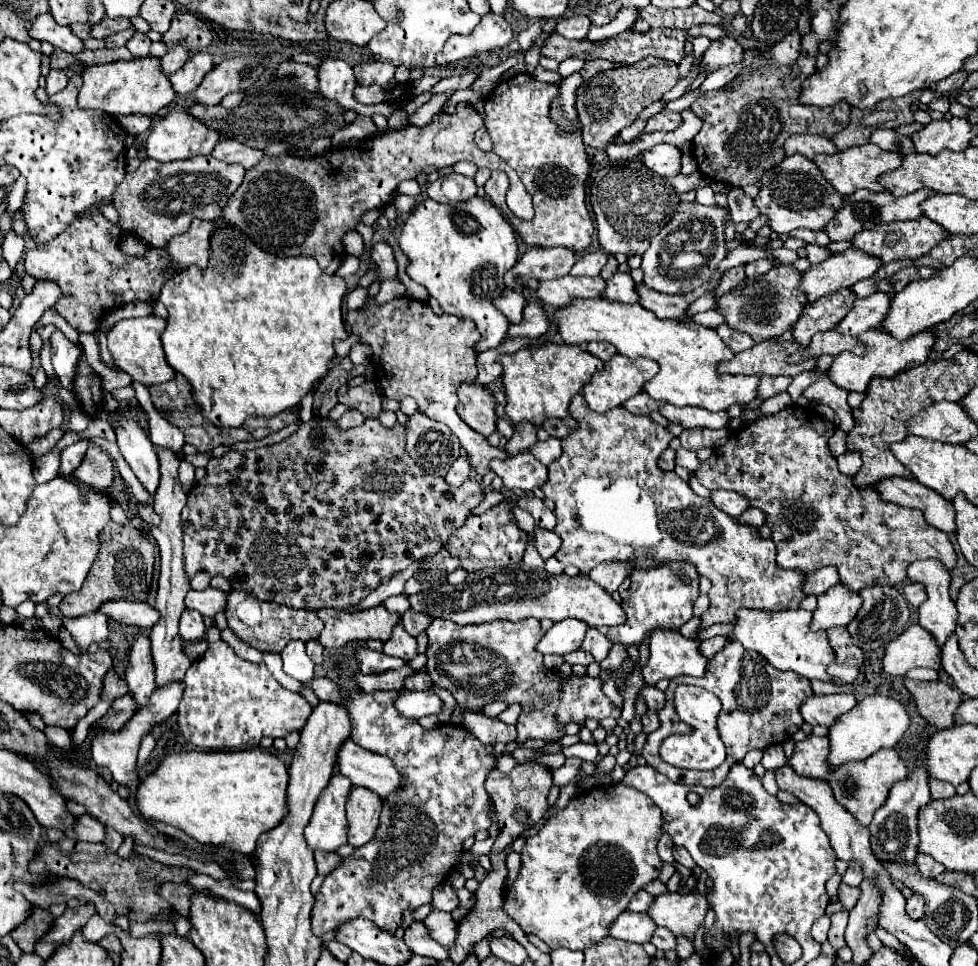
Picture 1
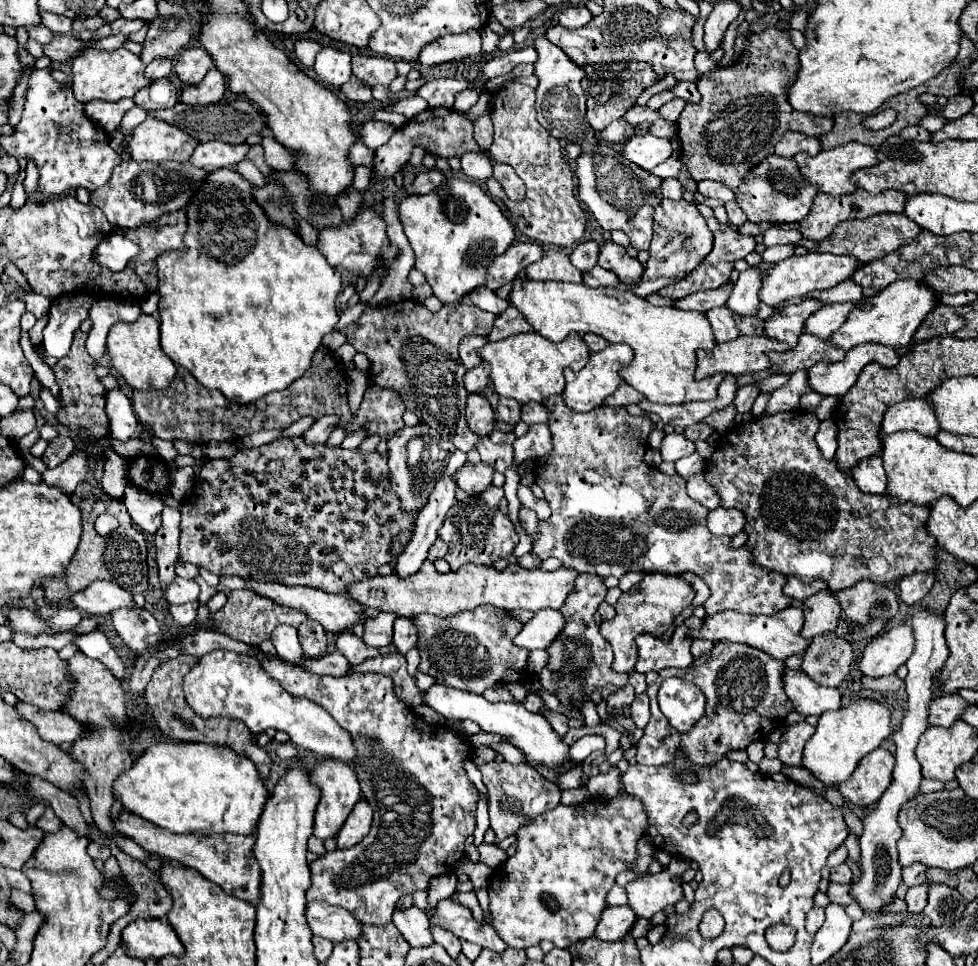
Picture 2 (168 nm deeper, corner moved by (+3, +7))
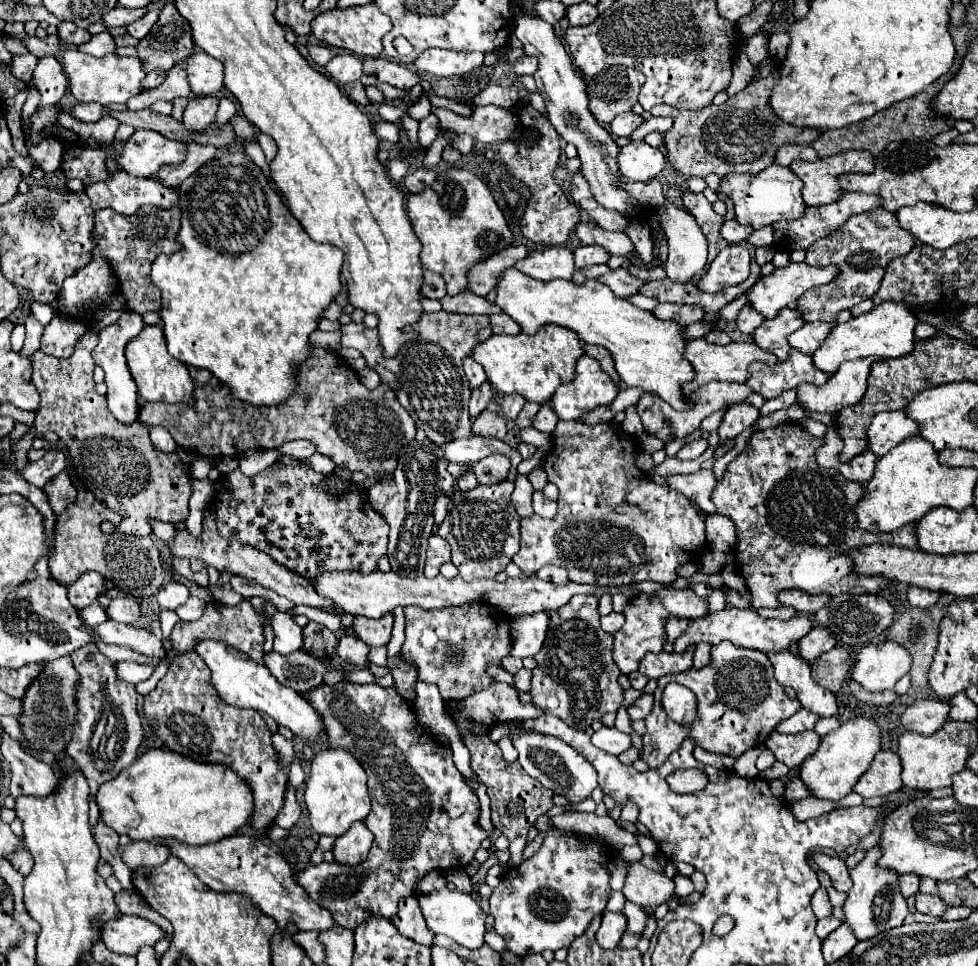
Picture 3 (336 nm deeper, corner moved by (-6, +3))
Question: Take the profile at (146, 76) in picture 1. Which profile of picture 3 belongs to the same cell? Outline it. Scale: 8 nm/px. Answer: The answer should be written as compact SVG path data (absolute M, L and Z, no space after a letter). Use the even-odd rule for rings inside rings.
M68 48L62 52L62 70L68 78L70 84L70 92L74 94L74 98L78 102L96 102L102 106L110 106L110 104L126 104L128 98L136 96L142 92L140 82L146 76L142 70L142 64L136 56L126 58L126 56L116 56L116 54L106 54L102 58L84 54L80 50Z

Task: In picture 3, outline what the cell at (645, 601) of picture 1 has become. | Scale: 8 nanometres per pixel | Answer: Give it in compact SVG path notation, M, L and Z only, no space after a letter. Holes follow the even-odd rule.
M660 590L648 598L644 594L630 598L622 614L626 618L626 624L622 626L620 632L614 634L614 660L624 674L630 674L638 670L638 662L644 658L646 652L662 650L662 644L666 638L666 632L664 632L666 616L674 614L680 618L698 618L708 614L708 602L696 596L694 590Z

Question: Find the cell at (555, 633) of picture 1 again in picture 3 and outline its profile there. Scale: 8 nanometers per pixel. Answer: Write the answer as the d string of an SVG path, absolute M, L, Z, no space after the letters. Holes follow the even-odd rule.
M546 612L514 616L510 620L510 638L512 638L510 656L526 658L540 652L546 630L548 630Z

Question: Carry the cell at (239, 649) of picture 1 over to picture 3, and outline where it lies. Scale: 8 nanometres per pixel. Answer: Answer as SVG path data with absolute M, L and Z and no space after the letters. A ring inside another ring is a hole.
M322 684L308 694L308 700L322 714L330 746L350 750L368 772L372 810L364 824L374 834L378 850L370 850L360 866L308 864L296 880L318 906L334 916L336 924L354 930L370 916L392 918L400 898L412 896L414 884L426 872L468 866L488 834L478 826L478 796L452 764L452 750L440 748L418 726L414 710L394 688Z

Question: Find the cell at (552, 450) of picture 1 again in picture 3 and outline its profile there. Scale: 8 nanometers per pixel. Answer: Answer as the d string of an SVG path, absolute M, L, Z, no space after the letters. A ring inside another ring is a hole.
M544 404L544 406L538 410L532 426L534 426L536 430L540 430L540 432L552 434L554 428L556 428L556 422L558 422L558 416L552 412L552 408L550 408L548 404Z

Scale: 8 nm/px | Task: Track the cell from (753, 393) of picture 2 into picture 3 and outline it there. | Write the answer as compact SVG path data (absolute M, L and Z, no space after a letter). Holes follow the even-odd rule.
M734 404L732 408L728 408L728 412L726 412L726 416L718 428L720 440L736 438L746 428L750 428L758 416L760 416L760 412L756 408L752 408L750 404Z

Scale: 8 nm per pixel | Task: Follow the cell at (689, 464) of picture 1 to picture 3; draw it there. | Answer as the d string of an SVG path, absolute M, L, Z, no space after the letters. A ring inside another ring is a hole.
M700 438L700 440L688 442L688 444L676 454L676 458L678 458L678 460L694 460L694 458L702 456L706 448L708 448L708 442L706 442L704 438Z

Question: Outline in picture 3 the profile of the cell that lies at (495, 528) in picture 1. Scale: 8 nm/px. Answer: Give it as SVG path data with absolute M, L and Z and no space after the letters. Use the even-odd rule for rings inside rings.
M508 480L488 486L478 484L468 492L454 490L450 494L448 514L436 532L452 546L452 562L460 570L462 580L494 578L520 550L520 518L512 508L510 494L512 482Z

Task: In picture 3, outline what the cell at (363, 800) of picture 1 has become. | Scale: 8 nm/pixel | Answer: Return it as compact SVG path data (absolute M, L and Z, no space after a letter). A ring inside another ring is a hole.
M356 822L352 824L352 828L336 838L334 844L334 862L344 864L344 866L356 866L360 862L366 860L368 850L372 846L372 832L364 828L364 822Z

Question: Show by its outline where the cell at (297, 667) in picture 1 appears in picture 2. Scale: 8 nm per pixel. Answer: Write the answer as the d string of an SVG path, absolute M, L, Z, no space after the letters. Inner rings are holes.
M279 626L277 632L273 632L271 642L277 648L279 658L283 658L285 662L289 662L293 666L299 666L303 662L305 652L303 652L303 648L299 644L297 630L293 626Z

